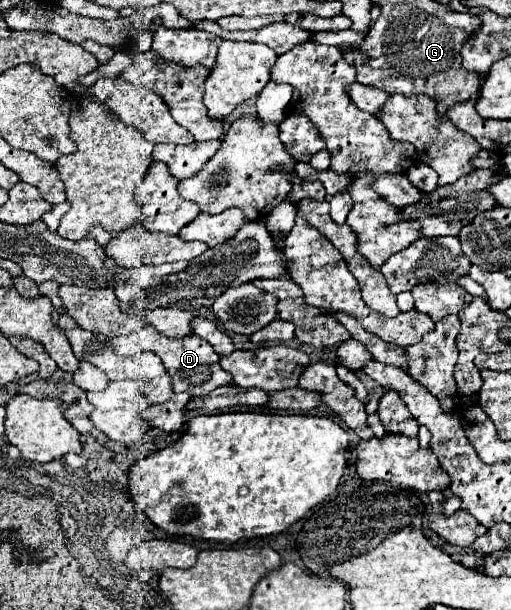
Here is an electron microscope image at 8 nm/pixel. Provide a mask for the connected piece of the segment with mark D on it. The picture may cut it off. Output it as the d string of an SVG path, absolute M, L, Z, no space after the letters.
M143 325L137 331L129 333L129 335L119 335L111 339L113 349L117 355L121 357L131 357L131 347L139 347L139 351L151 351L155 355L159 355L163 359L163 365L167 369L167 373L173 379L173 389L175 393L189 393L193 395L207 395L209 391L231 383L229 373L221 369L219 361L211 363L211 347L205 339L201 337L189 337L189 339L169 339L165 335L161 335L159 331L155 331L155 327Z

